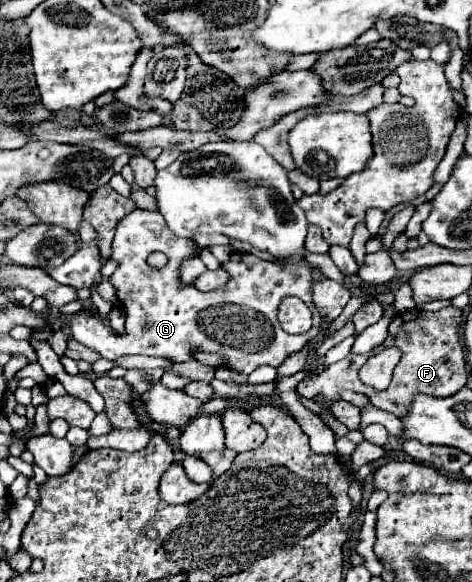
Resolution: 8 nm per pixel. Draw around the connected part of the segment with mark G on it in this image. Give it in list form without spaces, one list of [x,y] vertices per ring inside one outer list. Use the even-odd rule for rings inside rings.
[[[136,208],[124,216],[118,222],[112,240],[110,260],[118,262],[118,268],[110,276],[110,282],[116,288],[120,306],[126,314],[126,334],[114,334],[101,317],[81,311],[70,320],[72,338],[108,360],[128,354],[144,354],[172,362],[188,362],[196,358],[196,352],[204,352],[222,356],[224,366],[230,370],[250,374],[258,366],[280,366],[286,356],[302,350],[308,340],[318,336],[320,315],[312,304],[310,272],[306,266],[280,266],[254,254],[234,252],[232,258],[222,264],[230,274],[228,284],[214,292],[200,292],[180,280],[180,266],[194,256],[194,248],[196,242],[176,238],[156,210],[150,212]],[[156,250],[168,256],[164,268],[152,268],[146,264],[146,256]],[[286,296],[302,298],[311,310],[312,328],[306,334],[294,336],[280,328],[276,312],[280,300]]]

